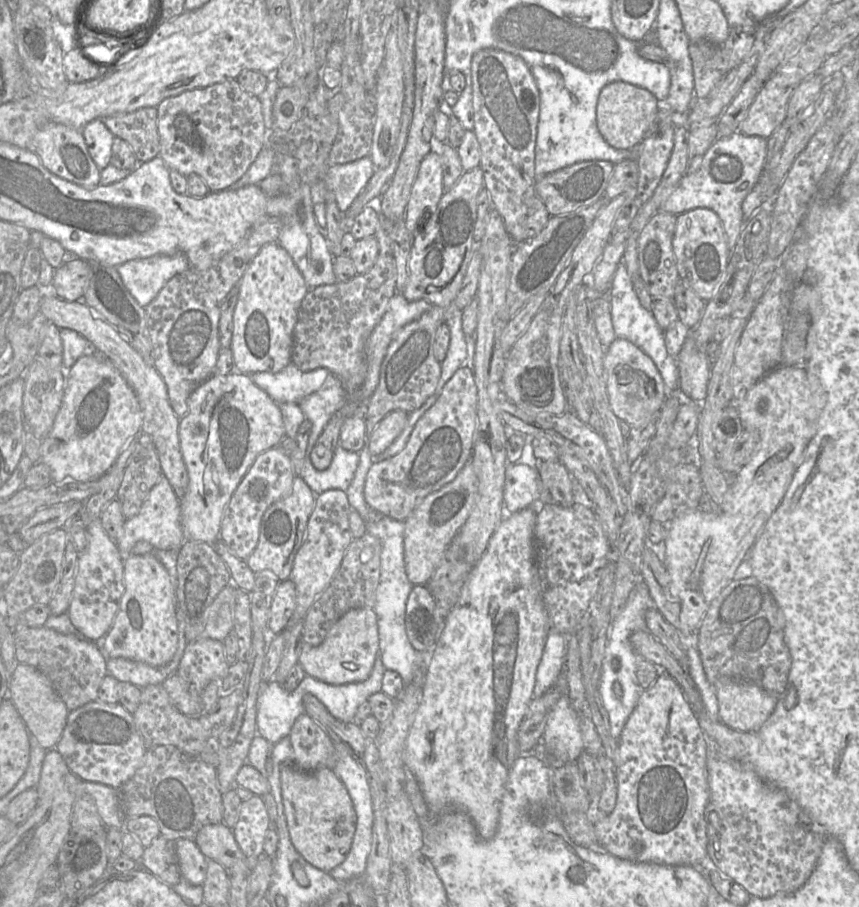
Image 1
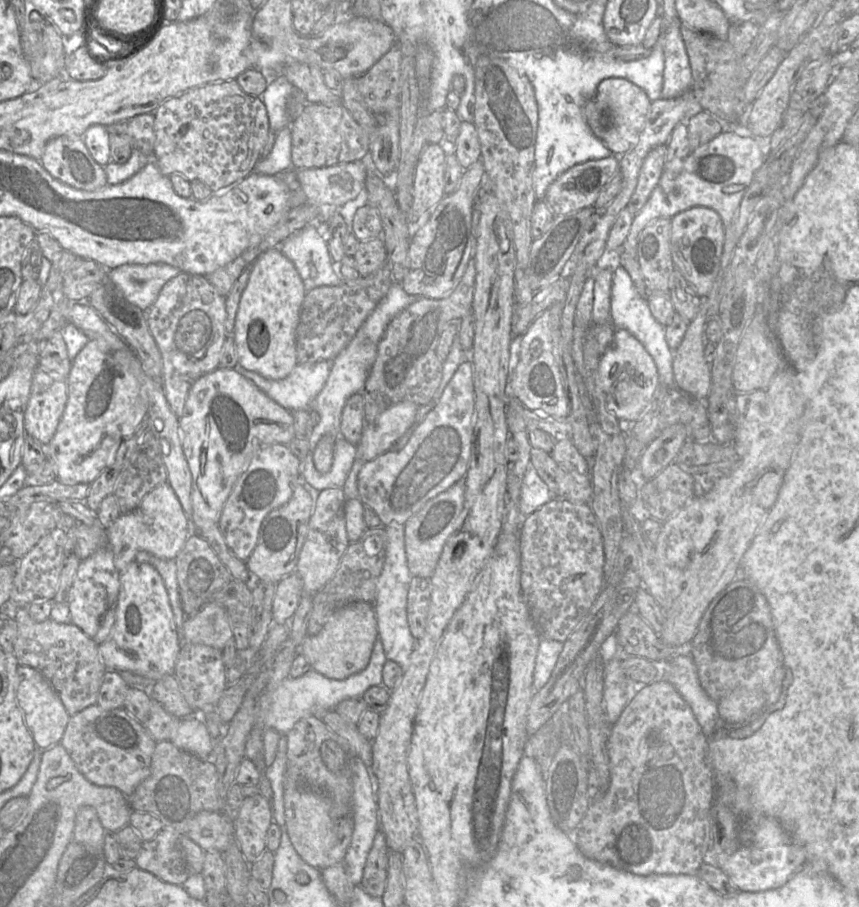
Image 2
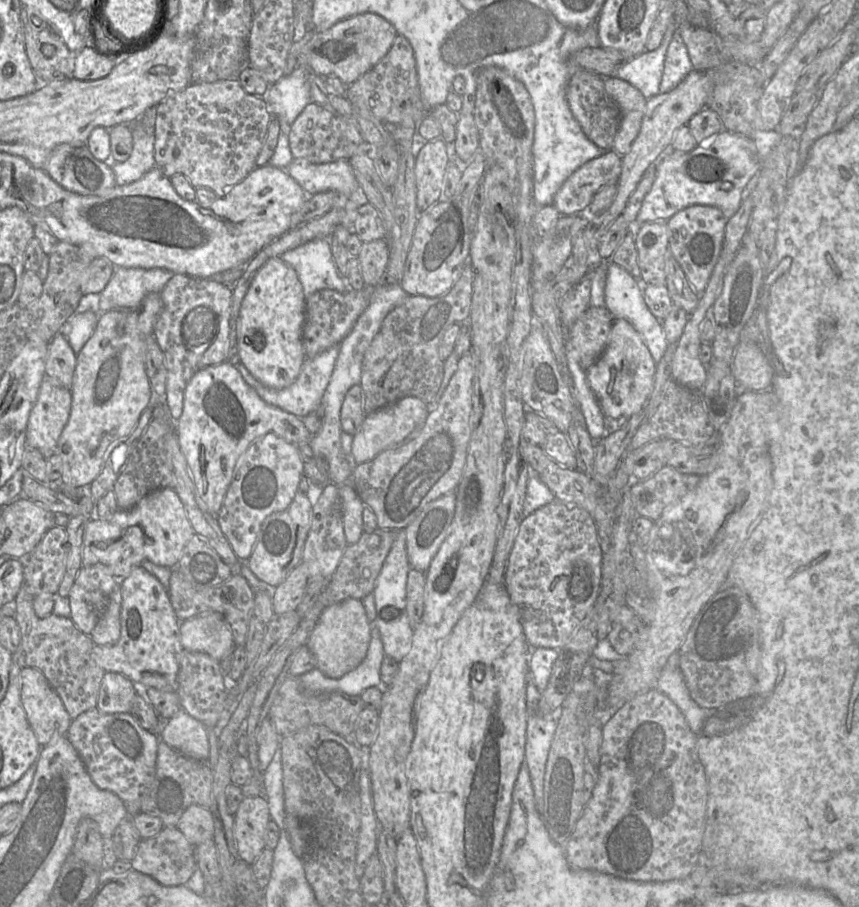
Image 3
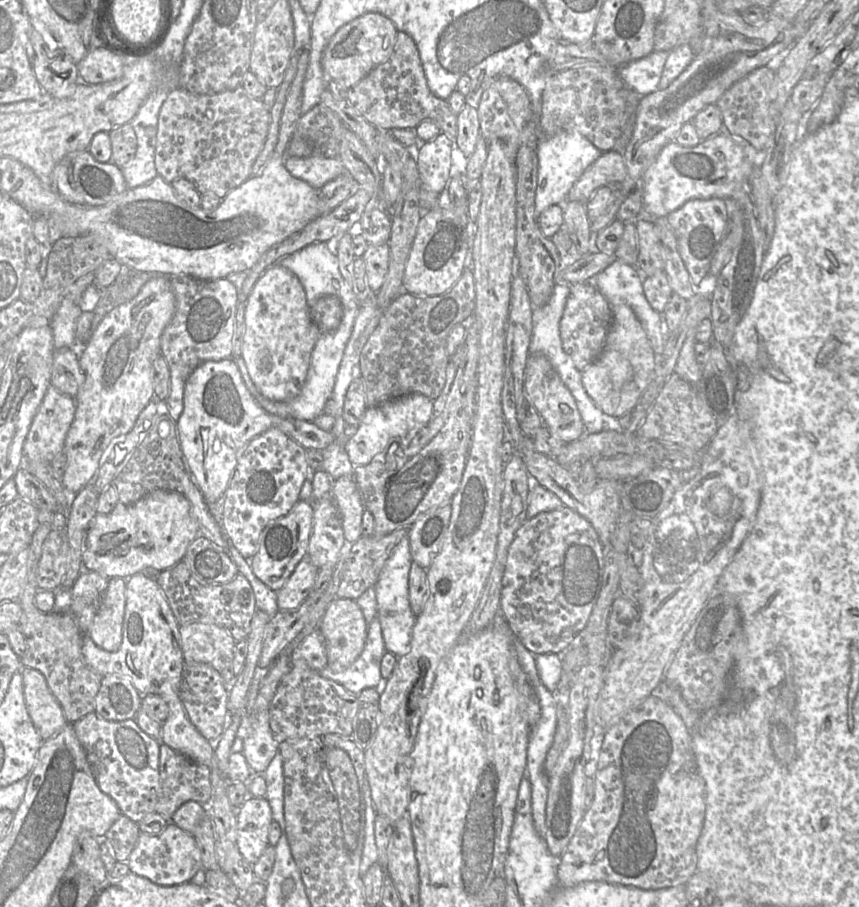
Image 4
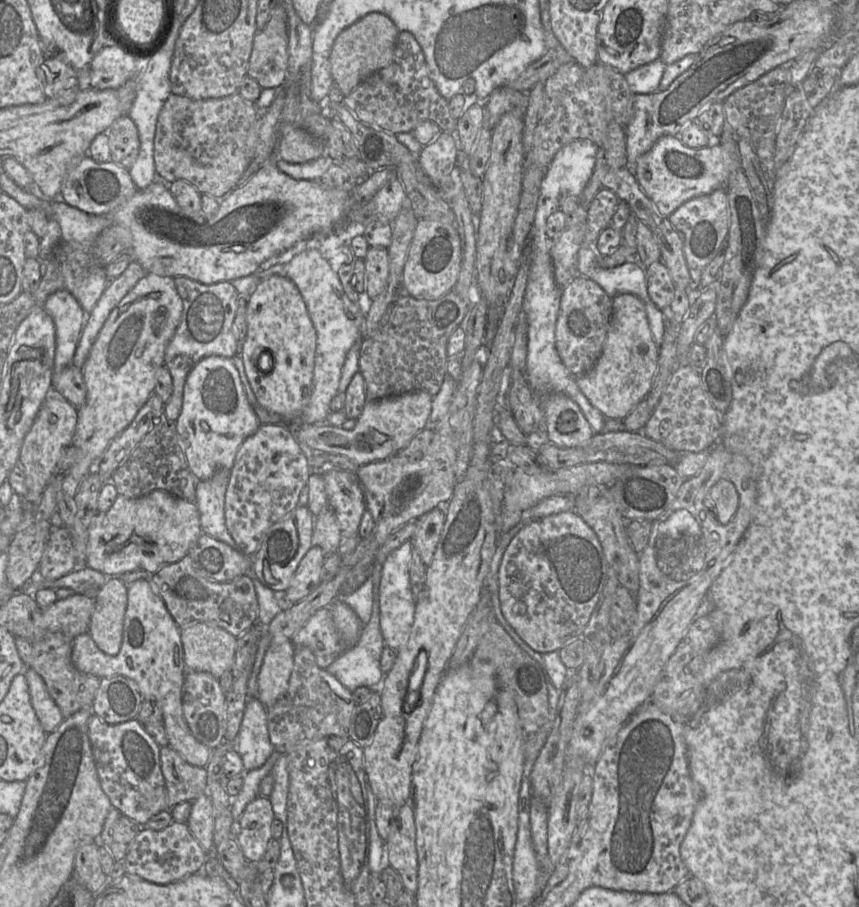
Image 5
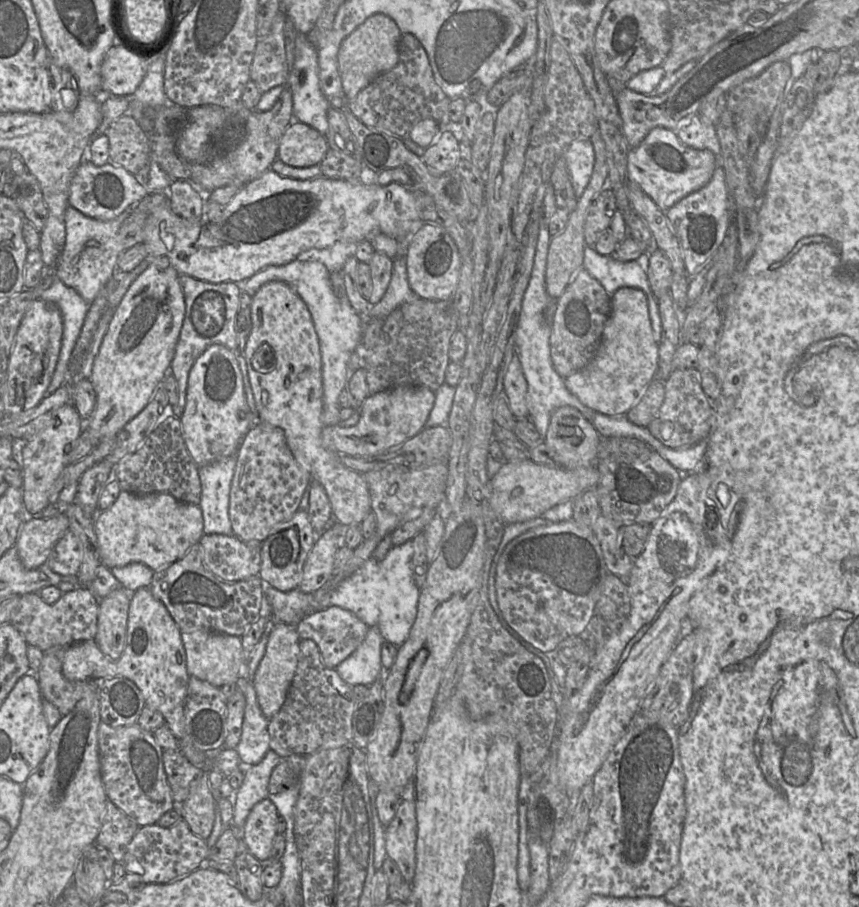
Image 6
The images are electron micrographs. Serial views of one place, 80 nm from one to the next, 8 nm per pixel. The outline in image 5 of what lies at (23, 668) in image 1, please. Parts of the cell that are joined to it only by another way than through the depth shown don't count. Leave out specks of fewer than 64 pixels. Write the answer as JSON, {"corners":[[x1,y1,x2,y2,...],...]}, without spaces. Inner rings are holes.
{"corners":[[30,666,21,672,27,680,31,704,38,720,47,734,52,733,62,723,64,717,60,708,50,696,43,678]]}

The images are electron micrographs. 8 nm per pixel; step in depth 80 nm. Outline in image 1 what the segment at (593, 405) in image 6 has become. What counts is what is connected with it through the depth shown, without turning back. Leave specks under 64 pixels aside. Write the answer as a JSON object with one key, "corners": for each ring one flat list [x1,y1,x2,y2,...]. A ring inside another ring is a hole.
{"corners":[[616,337,605,351,603,365,610,406,619,420,633,427,657,417,668,391,655,363,646,353,630,341]]}

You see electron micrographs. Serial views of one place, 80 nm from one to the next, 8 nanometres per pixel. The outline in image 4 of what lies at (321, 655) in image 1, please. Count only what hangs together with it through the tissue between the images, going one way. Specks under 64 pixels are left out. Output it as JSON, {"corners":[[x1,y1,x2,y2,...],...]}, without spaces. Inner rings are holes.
{"corners":[[355,600,331,601,318,627,324,638,327,666,336,672,351,666,363,651,367,627]]}

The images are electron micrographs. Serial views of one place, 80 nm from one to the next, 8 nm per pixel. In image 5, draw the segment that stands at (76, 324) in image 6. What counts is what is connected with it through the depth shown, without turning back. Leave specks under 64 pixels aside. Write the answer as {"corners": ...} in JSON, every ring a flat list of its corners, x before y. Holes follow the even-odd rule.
{"corners":[[66,289,56,291,45,301,44,308,55,325,55,373,73,364,78,341,84,329,85,311]]}

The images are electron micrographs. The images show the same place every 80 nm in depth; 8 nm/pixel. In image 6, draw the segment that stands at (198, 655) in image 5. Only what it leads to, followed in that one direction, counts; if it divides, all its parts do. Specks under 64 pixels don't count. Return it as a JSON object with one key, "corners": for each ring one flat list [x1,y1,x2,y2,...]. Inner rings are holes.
{"corners":[[196,630,181,632,181,639,186,653,186,667,189,676,194,676,220,688,225,684,236,683,242,675,242,669,246,663,241,637]]}

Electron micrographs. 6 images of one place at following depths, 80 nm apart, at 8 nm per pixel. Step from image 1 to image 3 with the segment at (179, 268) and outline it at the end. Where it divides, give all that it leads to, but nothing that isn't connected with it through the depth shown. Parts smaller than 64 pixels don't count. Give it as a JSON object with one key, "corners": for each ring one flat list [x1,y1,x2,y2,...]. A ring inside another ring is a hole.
{"corners":[[116,268,100,294,99,311,138,308,149,293,160,293,174,272,153,268]]}

